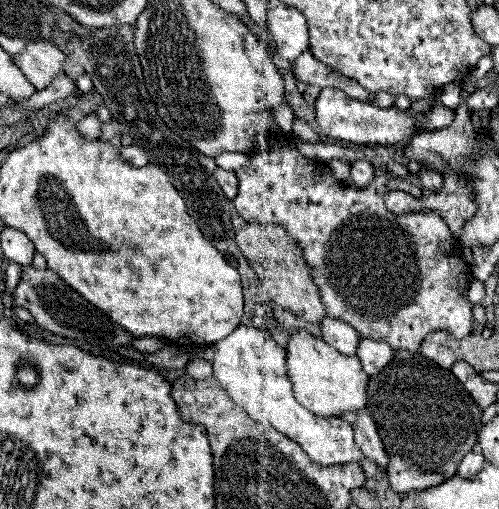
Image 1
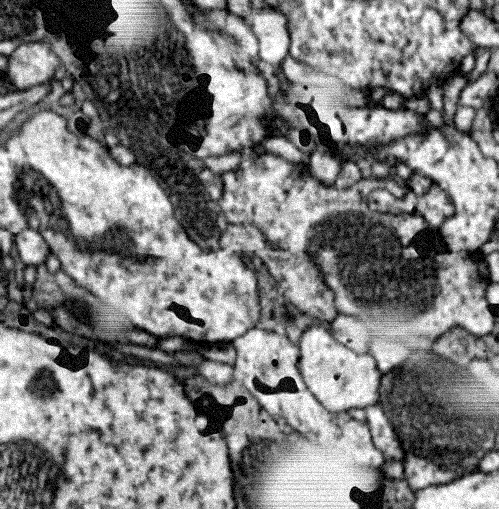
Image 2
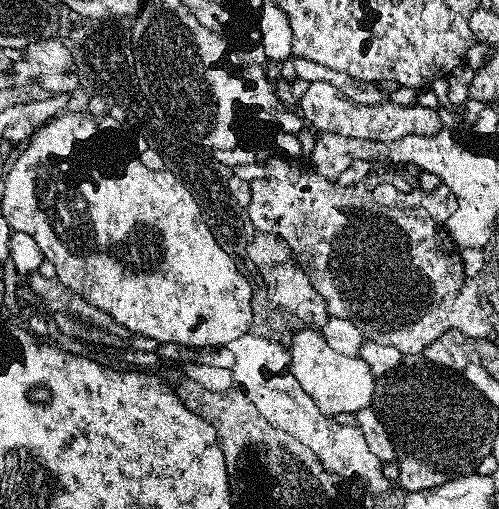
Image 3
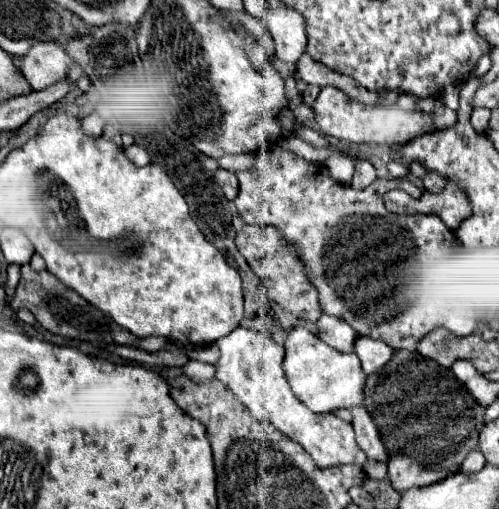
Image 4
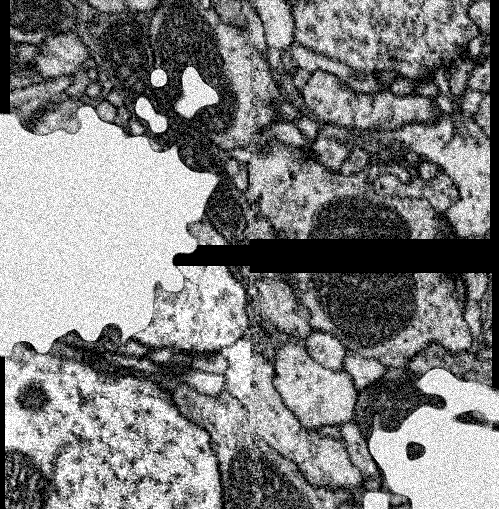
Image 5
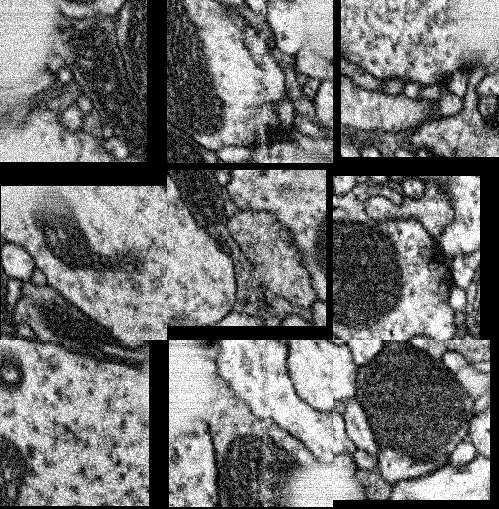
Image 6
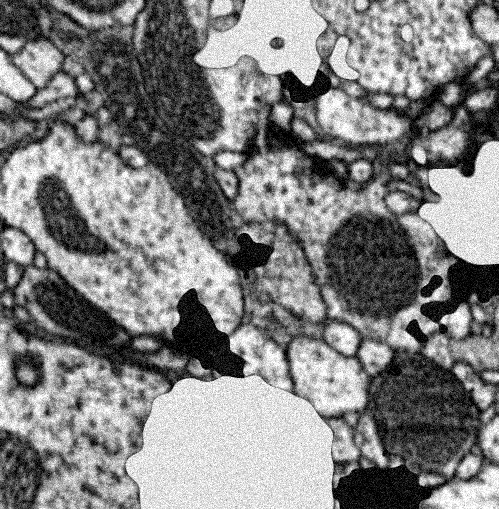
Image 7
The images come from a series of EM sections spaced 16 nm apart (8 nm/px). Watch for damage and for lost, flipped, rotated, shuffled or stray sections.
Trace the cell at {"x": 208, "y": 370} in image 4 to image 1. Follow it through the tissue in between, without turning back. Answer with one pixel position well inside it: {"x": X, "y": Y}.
{"x": 198, "y": 369}

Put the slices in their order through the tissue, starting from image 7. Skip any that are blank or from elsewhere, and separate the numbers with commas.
7, 1, 6, 4, 2, 5, 3

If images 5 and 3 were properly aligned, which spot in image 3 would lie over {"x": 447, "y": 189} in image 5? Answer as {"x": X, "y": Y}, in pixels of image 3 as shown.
{"x": 446, "y": 199}

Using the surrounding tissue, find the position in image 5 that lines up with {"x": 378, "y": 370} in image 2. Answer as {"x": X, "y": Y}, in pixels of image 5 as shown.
{"x": 355, "y": 388}

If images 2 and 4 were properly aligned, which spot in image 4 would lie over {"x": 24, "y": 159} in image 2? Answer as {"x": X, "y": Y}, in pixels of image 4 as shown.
{"x": 40, "y": 159}

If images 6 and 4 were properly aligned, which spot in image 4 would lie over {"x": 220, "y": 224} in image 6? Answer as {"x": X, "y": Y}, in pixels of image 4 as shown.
{"x": 227, "y": 238}

